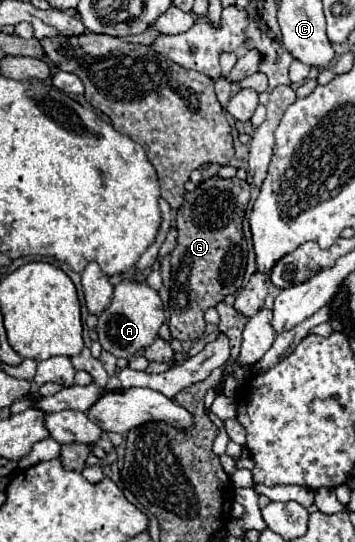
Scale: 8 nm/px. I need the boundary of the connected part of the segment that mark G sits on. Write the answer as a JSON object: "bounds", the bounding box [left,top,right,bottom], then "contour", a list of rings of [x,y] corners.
{"bounds":[169,178,249,340],"contour":[[[209,178],[201,182],[193,192],[185,194],[185,204],[177,210],[177,246],[171,252],[171,302],[169,302],[169,330],[175,340],[197,340],[205,330],[203,312],[209,306],[221,302],[227,294],[235,294],[241,288],[245,274],[247,250],[241,248],[243,242],[243,216],[249,202],[249,184],[239,178]]]}

